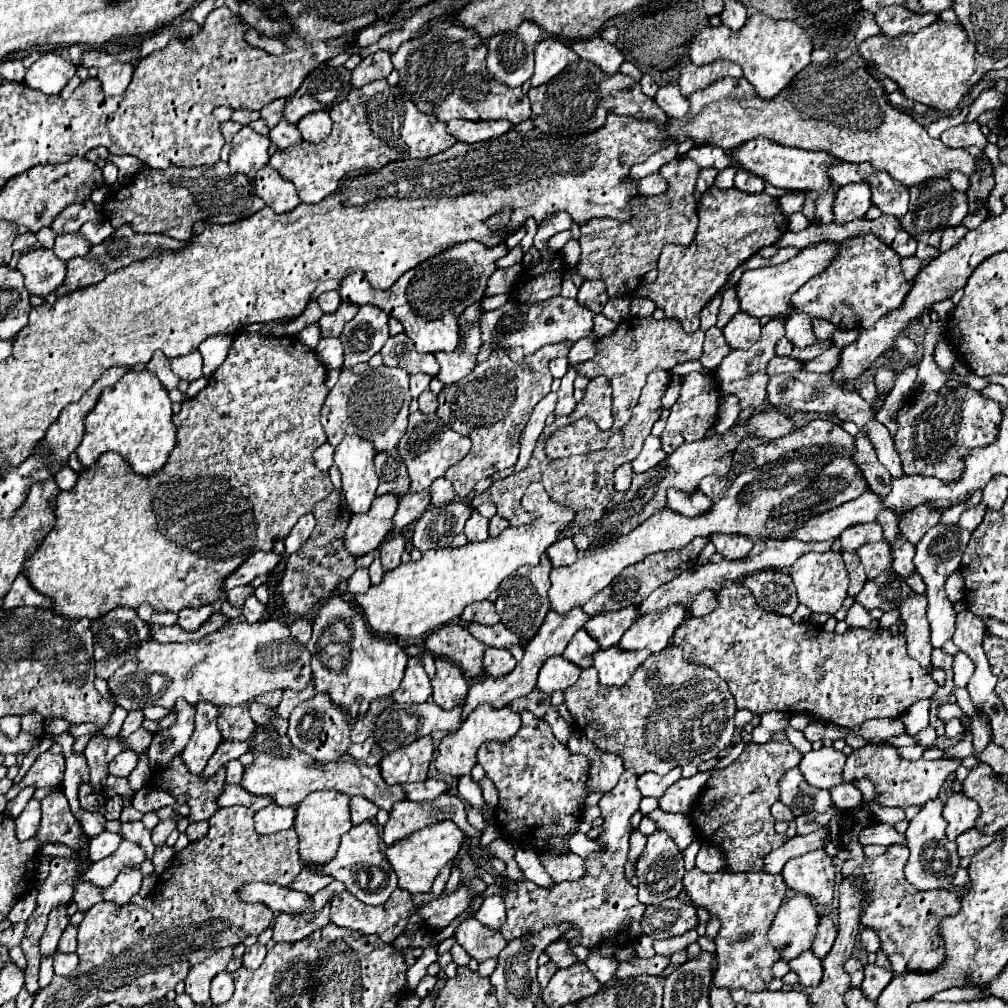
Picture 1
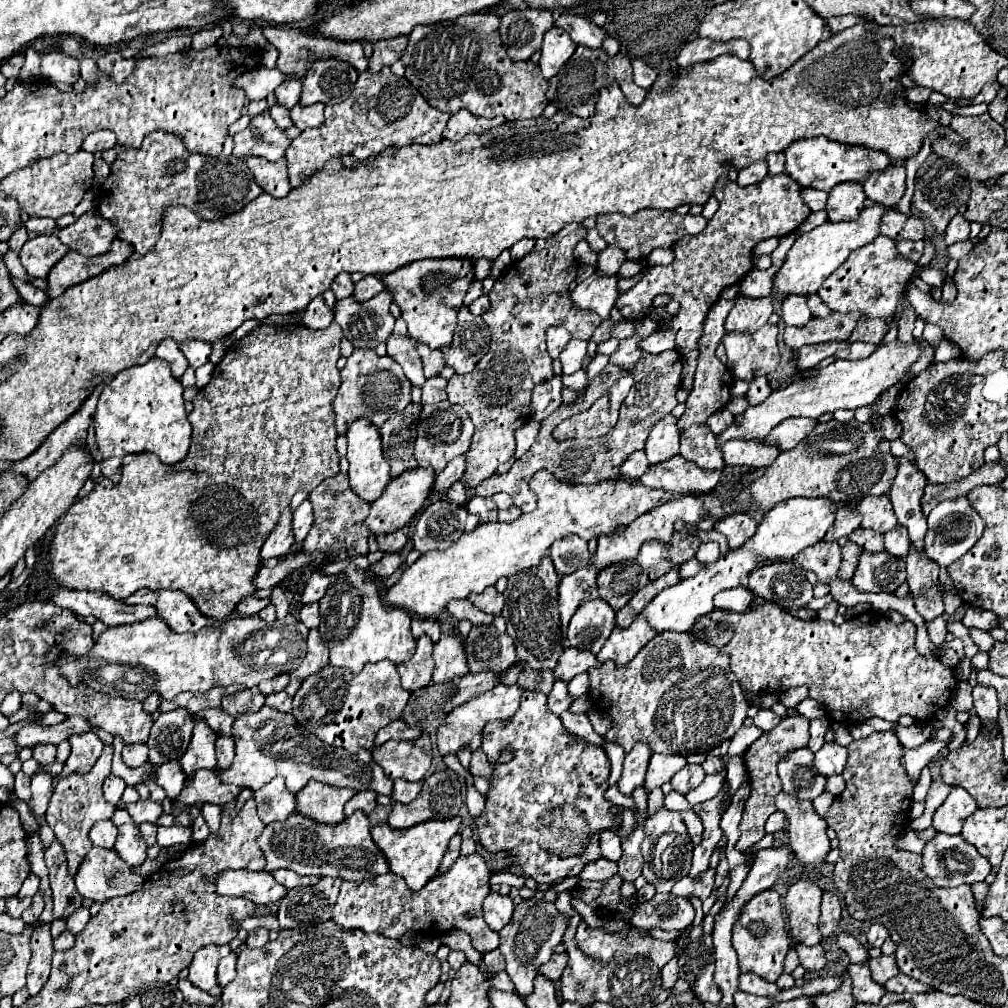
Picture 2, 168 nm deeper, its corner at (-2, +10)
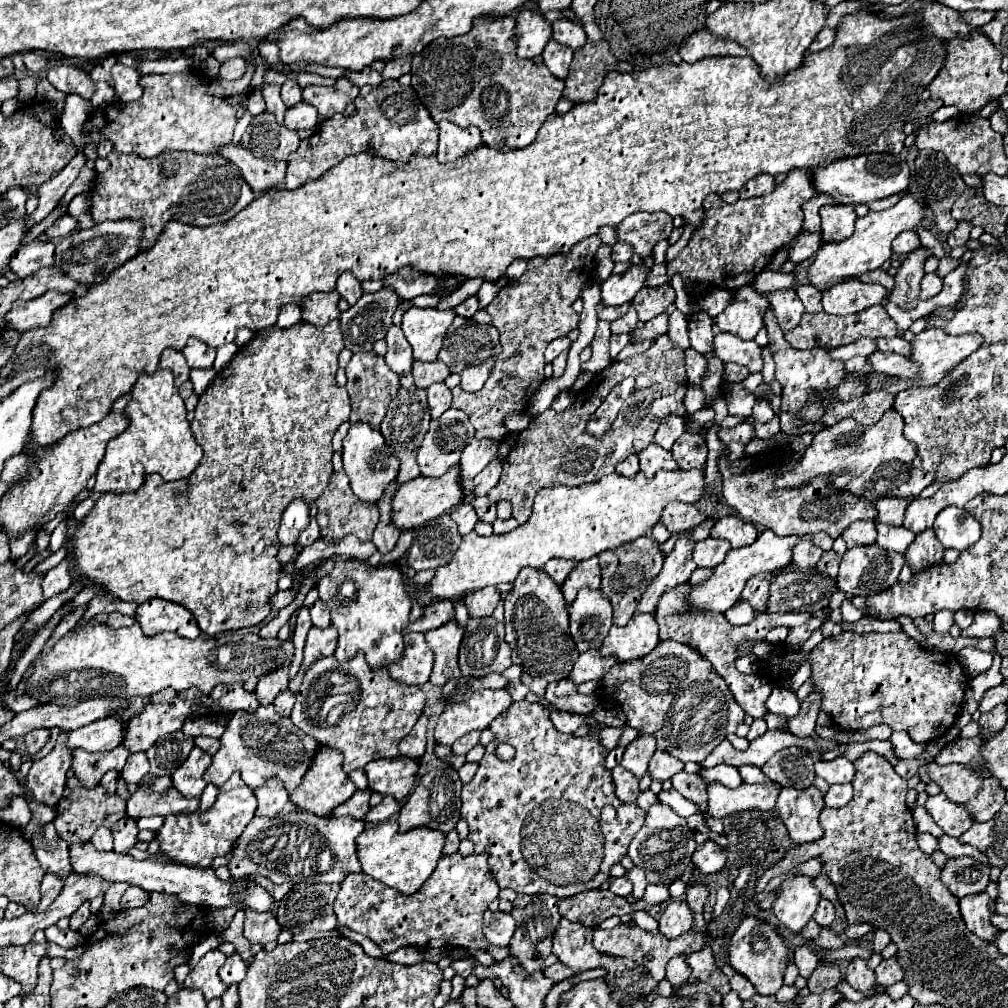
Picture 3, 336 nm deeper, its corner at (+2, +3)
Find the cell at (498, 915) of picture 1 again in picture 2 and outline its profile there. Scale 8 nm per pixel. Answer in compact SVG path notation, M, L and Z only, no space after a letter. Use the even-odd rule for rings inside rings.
M490 893L484 899L482 907L484 907L484 919L494 931L500 931L510 921L514 911L510 895L500 895L500 893Z

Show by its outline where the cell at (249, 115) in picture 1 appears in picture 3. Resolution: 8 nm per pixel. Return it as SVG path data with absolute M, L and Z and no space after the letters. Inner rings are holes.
M254 90L250 96L248 96L248 104L246 104L246 110L252 114L252 116L258 116L266 110L266 104L264 104L264 96L260 90Z

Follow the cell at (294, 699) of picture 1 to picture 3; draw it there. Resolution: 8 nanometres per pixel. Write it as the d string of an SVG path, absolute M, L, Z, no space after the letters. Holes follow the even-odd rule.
M330 624L330 628L316 628L312 626L310 632L308 632L308 640L306 640L306 648L304 648L304 664L302 664L302 672L298 678L290 680L290 690L296 692L302 678L304 678L304 672L310 668L310 664L322 656L330 656L334 654L336 650L336 642L338 642L338 630L336 626Z

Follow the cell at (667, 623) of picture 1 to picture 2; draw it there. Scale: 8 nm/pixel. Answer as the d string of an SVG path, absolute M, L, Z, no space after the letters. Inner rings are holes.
M794 497L794 499L786 499L780 501L778 505L774 505L762 519L762 523L758 525L758 531L752 539L748 539L740 549L734 549L726 555L722 555L718 561L706 565L696 577L692 579L684 579L678 581L676 585L664 589L660 595L656 595L652 599L652 603L648 603L640 617L644 617L648 621L648 625L656 631L690 631L692 623L700 617L706 615L714 609L714 595L724 591L724 589L732 589L740 585L740 579L746 577L754 567L758 567L764 559L792 559L796 557L804 547L820 541L826 531L832 527L838 509L854 509L850 503L832 503L828 499L802 499L802 497Z

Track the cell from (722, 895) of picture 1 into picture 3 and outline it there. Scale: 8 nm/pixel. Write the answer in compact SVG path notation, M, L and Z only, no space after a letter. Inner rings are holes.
M750 916L744 920L744 926L738 926L738 930L730 938L728 964L738 974L746 976L758 994L776 994L778 988L784 984L782 976L784 976L784 968L788 966L788 950L784 938L778 934L778 930L772 924Z

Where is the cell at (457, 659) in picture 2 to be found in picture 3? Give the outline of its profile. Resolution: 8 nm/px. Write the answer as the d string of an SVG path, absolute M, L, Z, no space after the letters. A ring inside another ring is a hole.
M452 618L444 626L428 630L426 642L434 650L434 670L430 682L444 686L452 678L460 678L458 668L458 648L464 636L464 628Z

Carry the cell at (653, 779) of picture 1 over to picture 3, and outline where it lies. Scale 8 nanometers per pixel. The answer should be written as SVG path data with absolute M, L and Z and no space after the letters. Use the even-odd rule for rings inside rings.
M656 750L652 760L650 760L650 772L652 772L652 778L654 780L670 780L676 772L680 772L684 768L684 762L676 760L674 756L670 756L668 752L662 752L662 750Z

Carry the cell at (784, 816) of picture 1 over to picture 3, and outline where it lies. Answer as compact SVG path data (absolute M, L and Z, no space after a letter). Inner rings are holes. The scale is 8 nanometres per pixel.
M816 786L804 790L784 788L776 802L776 812L784 820L790 838L796 844L804 844L818 840L824 834L818 822L824 806L824 796Z

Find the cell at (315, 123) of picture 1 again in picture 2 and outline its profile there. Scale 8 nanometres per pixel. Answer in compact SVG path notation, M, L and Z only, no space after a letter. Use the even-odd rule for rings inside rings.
M296 105L290 111L290 117L294 121L294 125L298 129L312 129L312 127L320 127L324 123L324 107L326 105Z

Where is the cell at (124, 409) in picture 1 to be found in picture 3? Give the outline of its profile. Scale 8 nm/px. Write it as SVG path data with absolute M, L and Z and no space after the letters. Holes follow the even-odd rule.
M156 370L154 374L140 376L130 394L132 400L124 410L130 418L130 426L120 438L108 442L106 456L96 472L94 492L132 492L144 484L148 474L156 472L166 482L182 480L184 476L190 476L202 460L204 452L190 430L186 406L174 386L172 372Z

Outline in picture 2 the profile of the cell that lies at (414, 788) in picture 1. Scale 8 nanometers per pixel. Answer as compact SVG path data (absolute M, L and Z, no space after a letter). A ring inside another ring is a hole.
M396 779L396 781L394 781L392 801L400 801L400 803L410 803L410 801L414 801L414 797L418 797L422 785L424 785L424 779L420 779L420 781Z

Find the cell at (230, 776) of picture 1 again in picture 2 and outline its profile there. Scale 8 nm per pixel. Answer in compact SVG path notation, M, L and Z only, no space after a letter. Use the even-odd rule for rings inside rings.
M218 737L216 741L216 761L218 769L228 769L234 761L234 739Z

